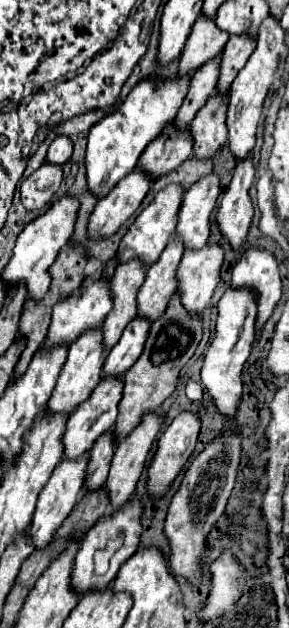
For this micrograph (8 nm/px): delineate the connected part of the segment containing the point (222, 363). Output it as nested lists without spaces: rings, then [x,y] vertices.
[[[226,290],[218,302],[216,338],[210,344],[202,364],[202,384],[214,398],[220,412],[228,418],[236,414],[236,406],[242,396],[242,366],[250,356],[252,342],[256,336],[256,294],[252,290]]]

